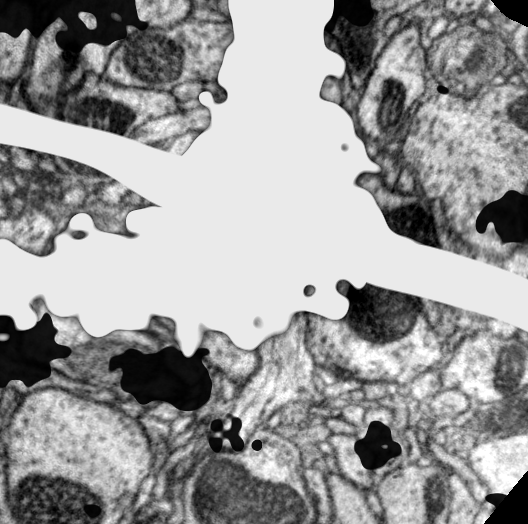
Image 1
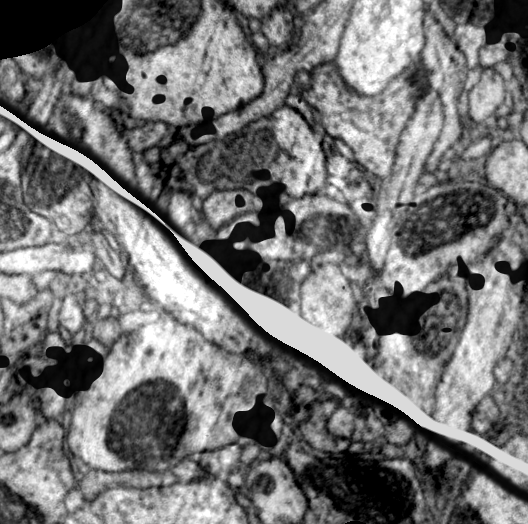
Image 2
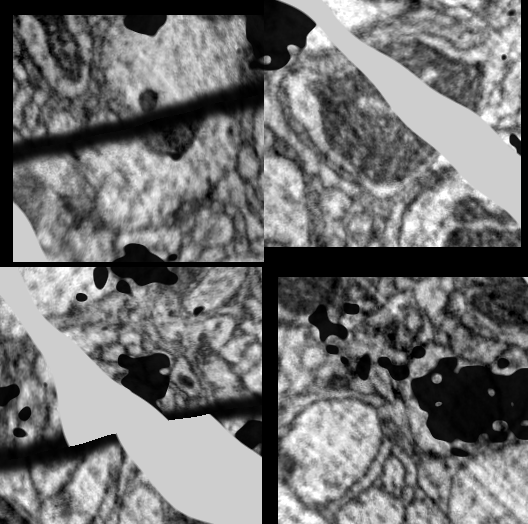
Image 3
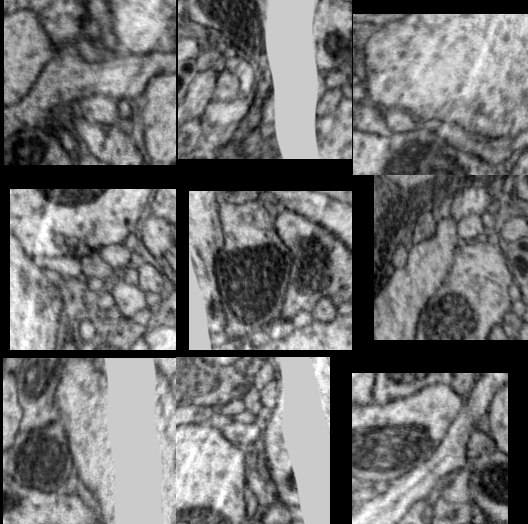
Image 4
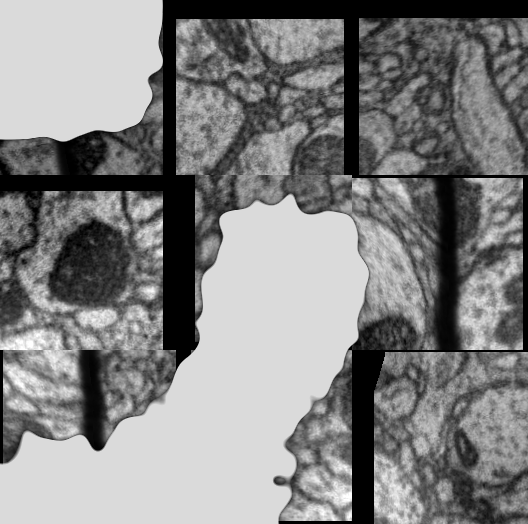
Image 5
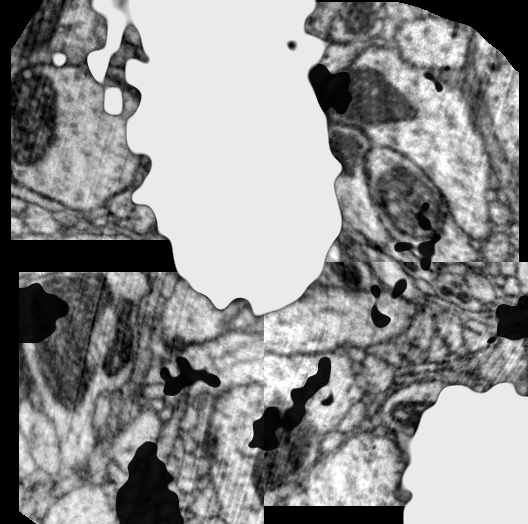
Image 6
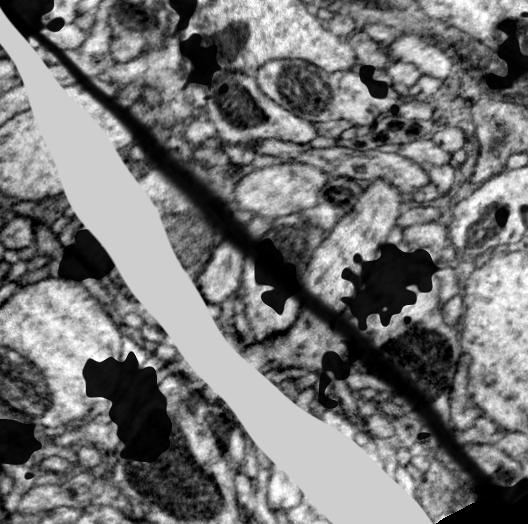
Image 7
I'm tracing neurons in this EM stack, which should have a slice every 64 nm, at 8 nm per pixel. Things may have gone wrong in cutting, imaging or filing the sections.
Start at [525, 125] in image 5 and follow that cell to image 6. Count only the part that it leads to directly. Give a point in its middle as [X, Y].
[387, 351]

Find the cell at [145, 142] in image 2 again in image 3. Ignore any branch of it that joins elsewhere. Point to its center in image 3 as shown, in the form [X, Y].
[264, 140]

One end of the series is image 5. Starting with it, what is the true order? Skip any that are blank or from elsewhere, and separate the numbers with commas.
5, 3, 6, 7, 1, 4, 2

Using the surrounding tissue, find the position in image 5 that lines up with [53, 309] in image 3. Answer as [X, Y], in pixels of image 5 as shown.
[304, 52]

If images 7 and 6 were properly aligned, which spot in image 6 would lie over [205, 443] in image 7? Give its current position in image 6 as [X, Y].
[105, 339]

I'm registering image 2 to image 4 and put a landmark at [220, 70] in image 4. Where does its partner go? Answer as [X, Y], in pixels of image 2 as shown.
[353, 431]

